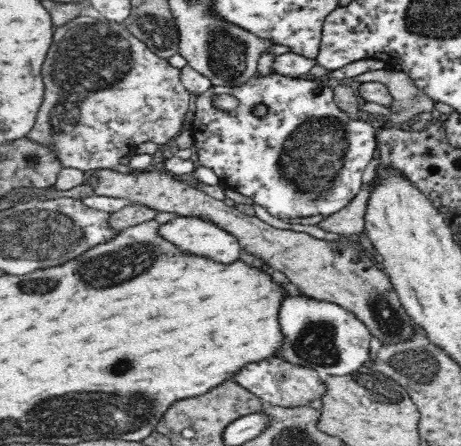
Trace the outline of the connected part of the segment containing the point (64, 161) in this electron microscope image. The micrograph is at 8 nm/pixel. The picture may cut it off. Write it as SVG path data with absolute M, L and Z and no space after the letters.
M78 16L68 23L54 29L54 41L50 45L50 51L46 53L46 61L42 63L42 85L44 85L44 95L42 95L42 107L38 111L36 121L32 129L27 133L27 138L34 143L39 143L42 147L53 151L62 168L74 168L84 171L91 169L112 169L120 163L122 157L126 157L128 151L135 149L144 141L152 141L158 145L164 145L174 139L183 129L182 121L188 111L188 99L190 92L182 85L181 73L178 68L170 66L166 59L162 59L155 54L145 42L134 37L122 23L108 21L105 18L94 18L90 16Z

